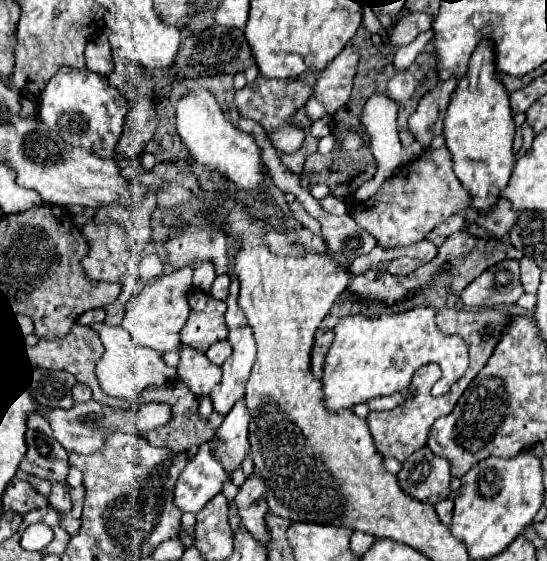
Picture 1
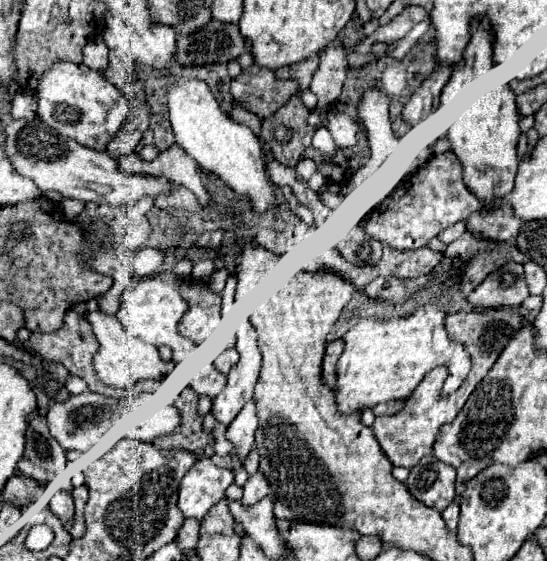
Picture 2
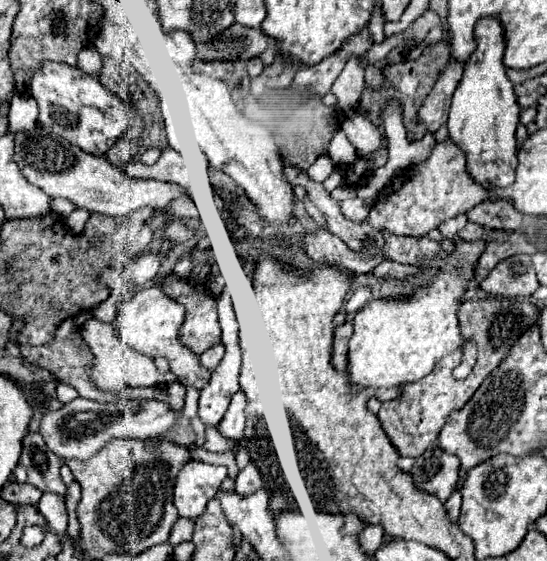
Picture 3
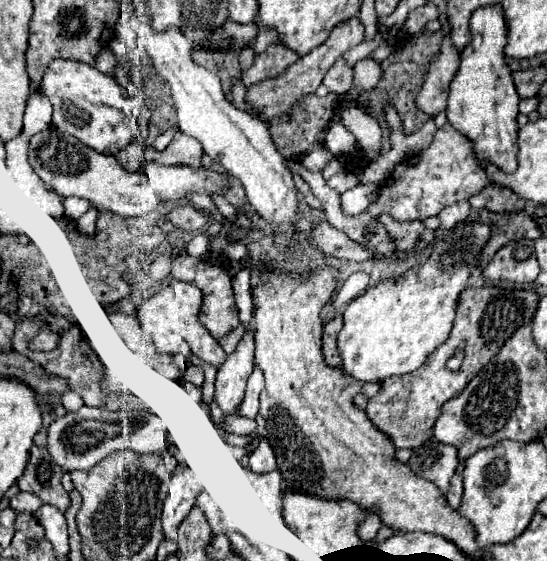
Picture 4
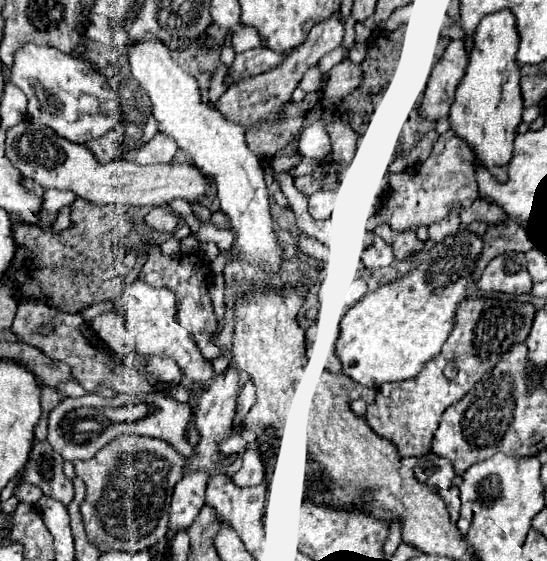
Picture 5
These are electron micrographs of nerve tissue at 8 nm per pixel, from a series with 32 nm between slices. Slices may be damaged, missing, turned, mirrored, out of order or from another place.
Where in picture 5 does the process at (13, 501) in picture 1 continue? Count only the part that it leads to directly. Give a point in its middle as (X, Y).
(29, 494)

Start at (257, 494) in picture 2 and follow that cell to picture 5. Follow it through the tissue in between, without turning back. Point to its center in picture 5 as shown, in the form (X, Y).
(251, 474)

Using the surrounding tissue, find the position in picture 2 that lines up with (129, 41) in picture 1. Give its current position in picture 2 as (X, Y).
(126, 38)

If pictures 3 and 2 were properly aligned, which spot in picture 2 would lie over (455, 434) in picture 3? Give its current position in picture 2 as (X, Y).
(449, 444)

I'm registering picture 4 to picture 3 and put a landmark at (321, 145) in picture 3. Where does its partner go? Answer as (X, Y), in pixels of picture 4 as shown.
(317, 137)

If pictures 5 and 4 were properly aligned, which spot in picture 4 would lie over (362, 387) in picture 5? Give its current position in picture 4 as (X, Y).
(364, 380)

